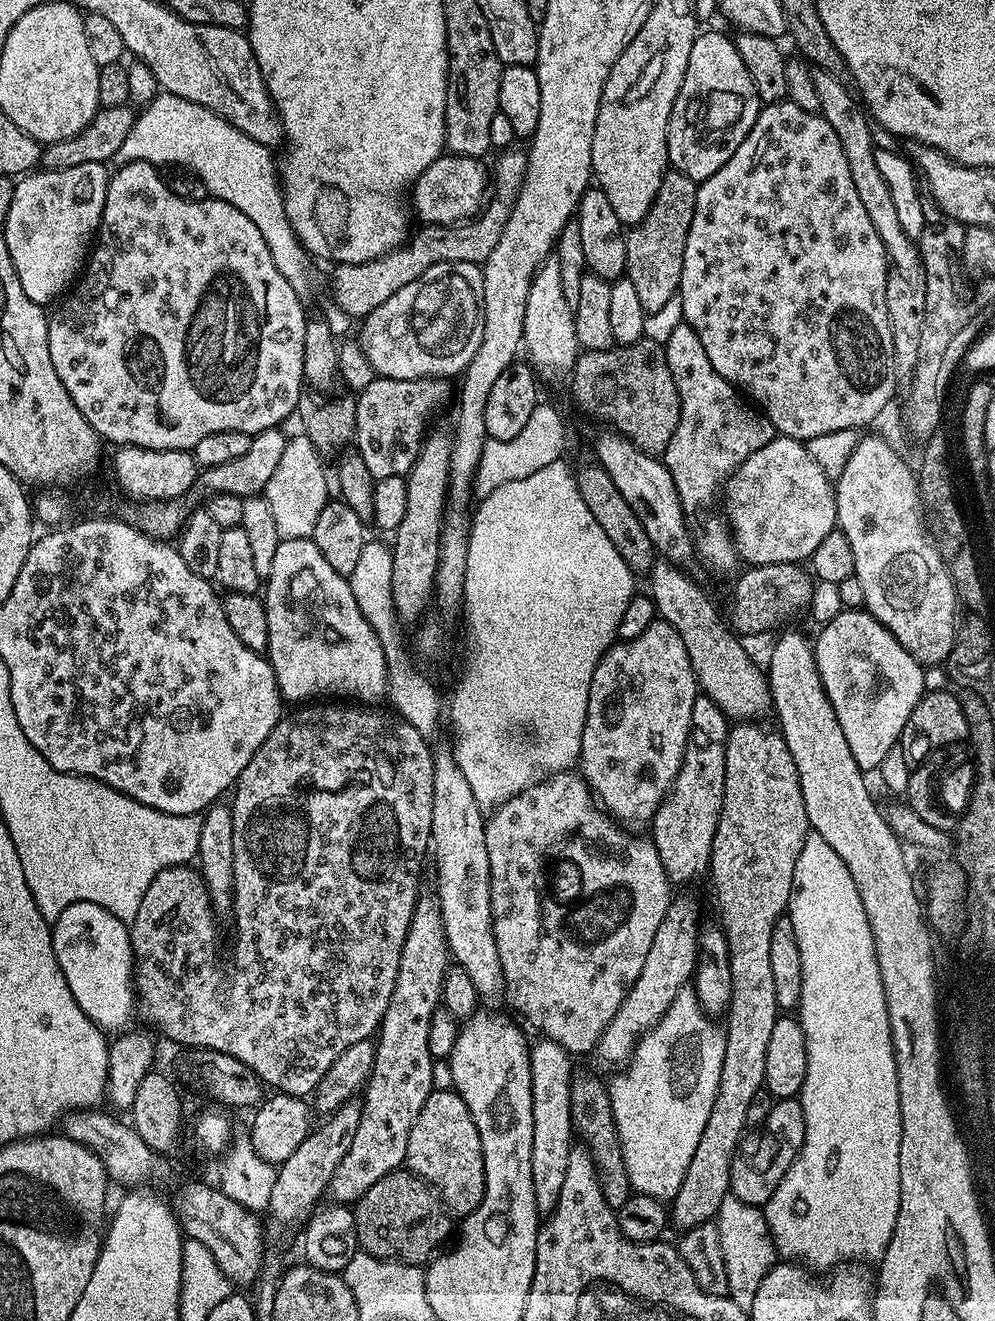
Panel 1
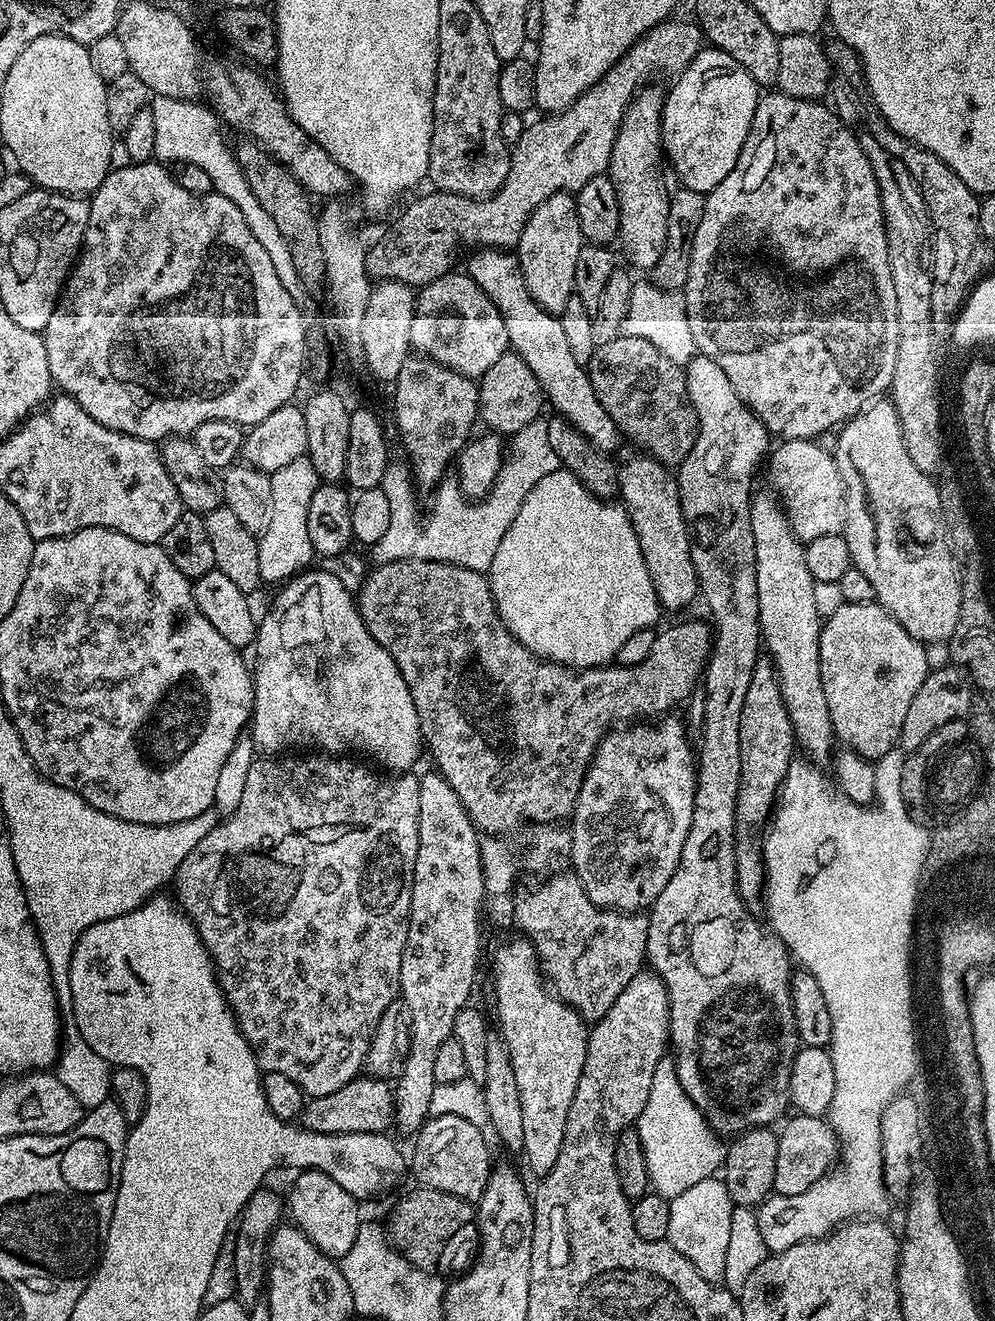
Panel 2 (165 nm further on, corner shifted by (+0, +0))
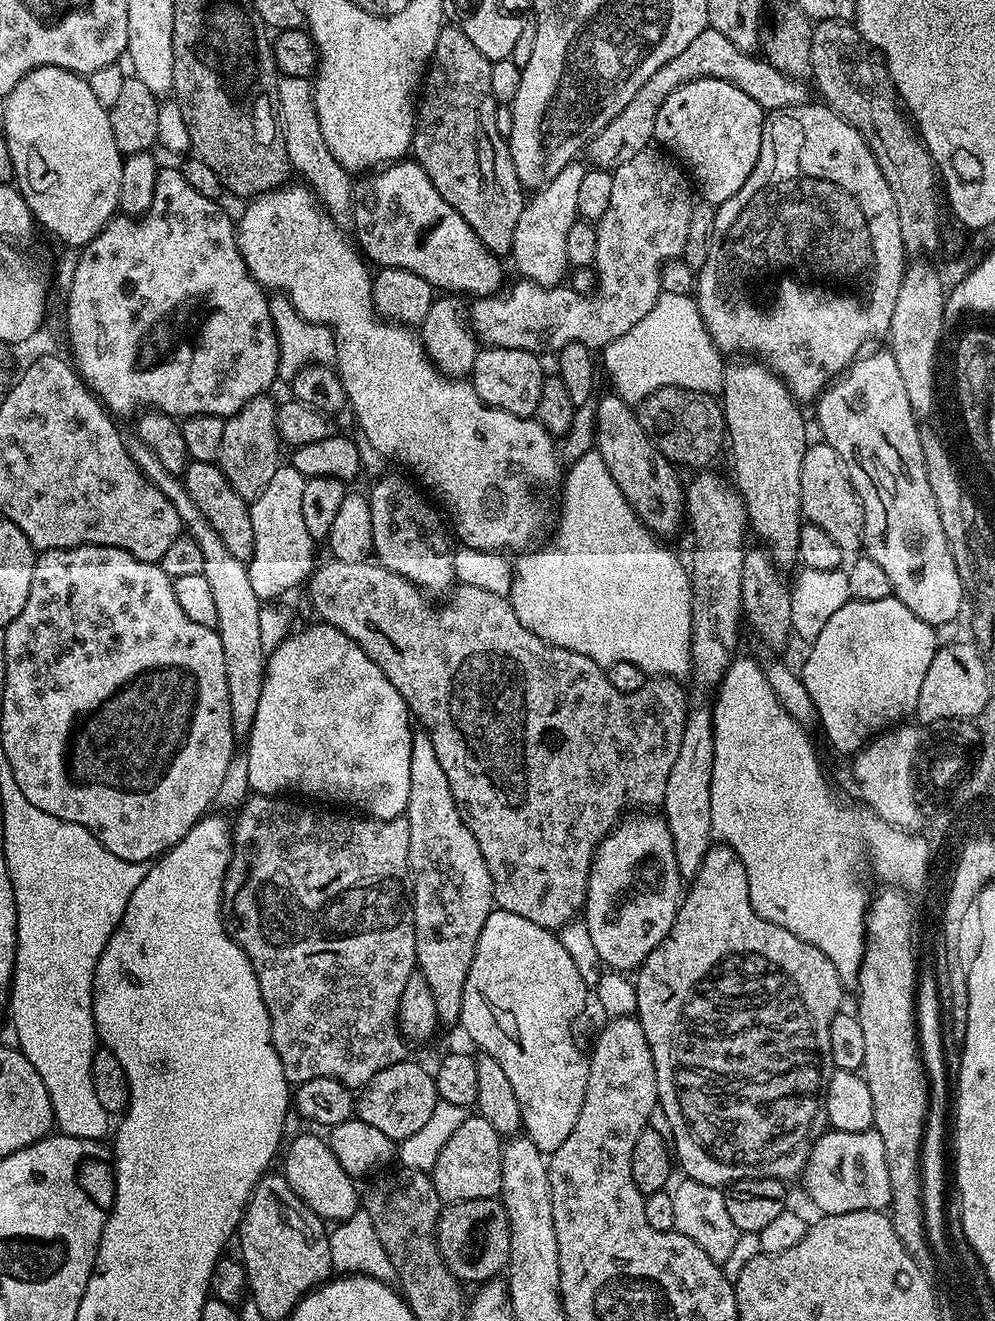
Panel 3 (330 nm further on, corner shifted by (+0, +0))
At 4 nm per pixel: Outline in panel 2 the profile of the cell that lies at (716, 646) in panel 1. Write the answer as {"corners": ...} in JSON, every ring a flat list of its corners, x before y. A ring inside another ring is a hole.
{"corners":[[636,454,618,468,620,483,619,499,627,512,634,534,638,538,638,546,642,550,642,558,646,562,646,570,650,574,650,582,654,582,654,594,661,609,676,612,684,608,692,599,697,599,700,583,692,561,692,537,688,534,688,523,682,514,682,502,678,494,675,475,665,465,652,459,647,454]]}

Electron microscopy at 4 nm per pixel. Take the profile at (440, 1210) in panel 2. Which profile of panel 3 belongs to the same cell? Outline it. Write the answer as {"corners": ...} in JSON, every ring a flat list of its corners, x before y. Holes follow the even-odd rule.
{"corners":[[478,1198,448,1204,436,1223,436,1248,444,1265,461,1282,473,1280,480,1286,499,1277,507,1269,510,1258,510,1218,503,1203,496,1198]]}

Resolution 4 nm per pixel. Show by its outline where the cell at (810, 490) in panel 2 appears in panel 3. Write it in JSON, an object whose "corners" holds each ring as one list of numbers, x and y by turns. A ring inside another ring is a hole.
{"corners":[[828,444,809,447,806,450,806,458,802,458,802,510,805,521,814,526,822,526,822,530,826,530,826,534,830,534,834,542,838,542,845,554,856,554,861,551,864,543,864,506,846,470,846,462,842,462,842,458,838,458,838,450,834,450]]}

